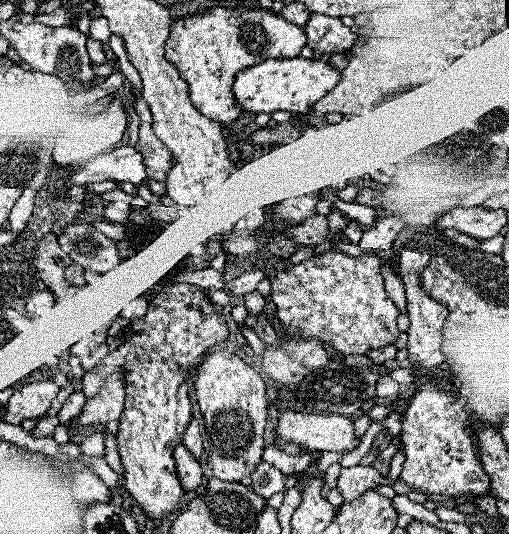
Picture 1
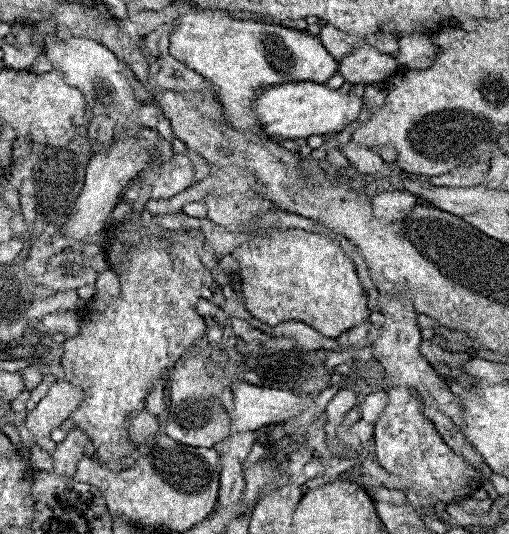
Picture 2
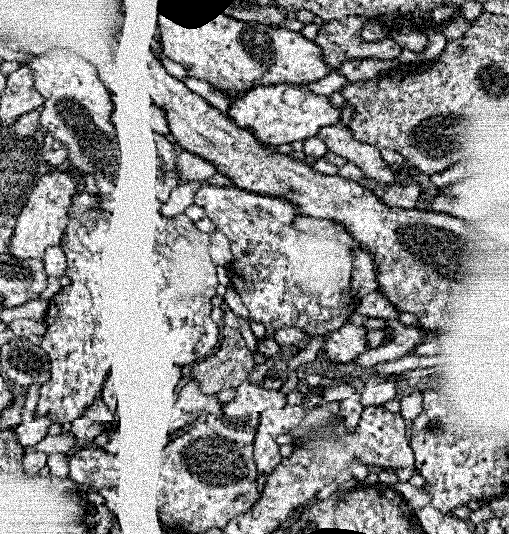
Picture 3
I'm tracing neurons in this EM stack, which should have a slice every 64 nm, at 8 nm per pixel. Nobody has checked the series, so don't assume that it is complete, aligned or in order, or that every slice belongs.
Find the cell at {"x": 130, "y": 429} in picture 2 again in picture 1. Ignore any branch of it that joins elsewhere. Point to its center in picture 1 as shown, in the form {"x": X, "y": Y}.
{"x": 189, "y": 468}

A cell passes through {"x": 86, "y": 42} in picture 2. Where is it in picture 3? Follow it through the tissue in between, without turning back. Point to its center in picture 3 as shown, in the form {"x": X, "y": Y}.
{"x": 77, "y": 108}

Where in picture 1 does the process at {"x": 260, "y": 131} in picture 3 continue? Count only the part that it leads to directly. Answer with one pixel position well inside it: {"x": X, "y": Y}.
{"x": 297, "y": 86}

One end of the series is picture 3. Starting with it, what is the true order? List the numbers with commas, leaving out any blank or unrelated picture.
3, 2, 1

